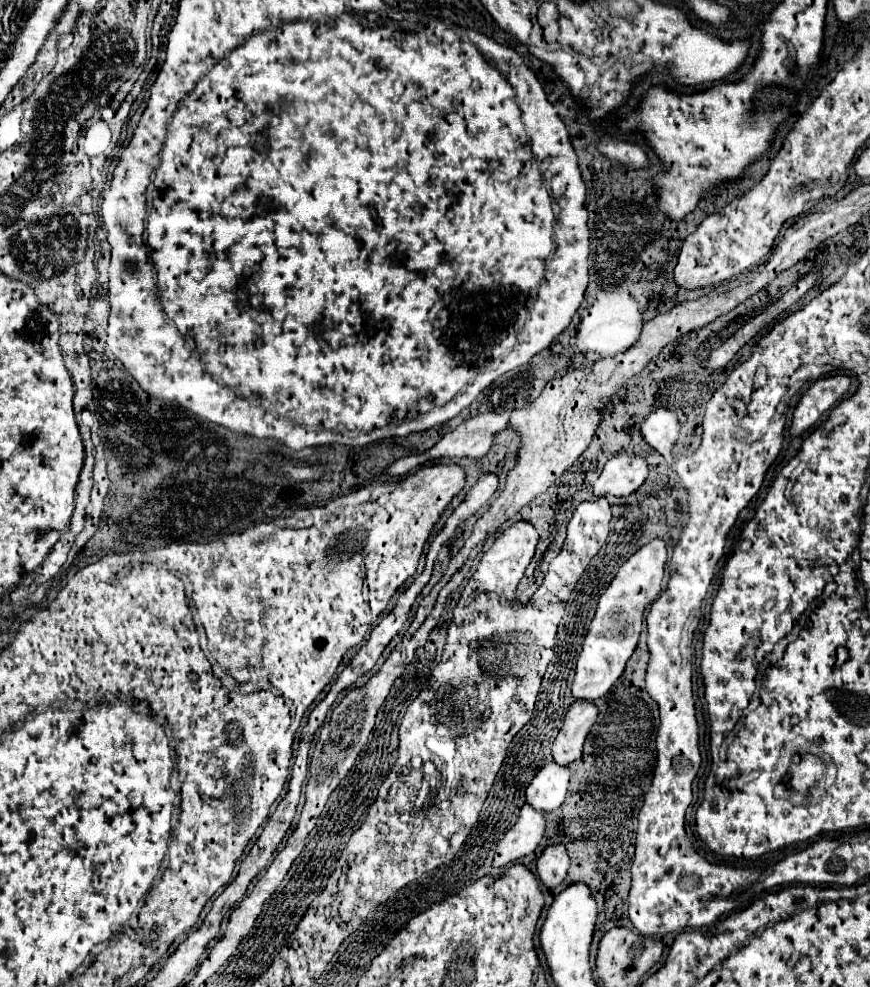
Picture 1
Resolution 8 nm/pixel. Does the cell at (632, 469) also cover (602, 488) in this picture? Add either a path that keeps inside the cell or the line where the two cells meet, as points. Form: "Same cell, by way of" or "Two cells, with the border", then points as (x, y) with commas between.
Same cell, by way of (618, 478)

